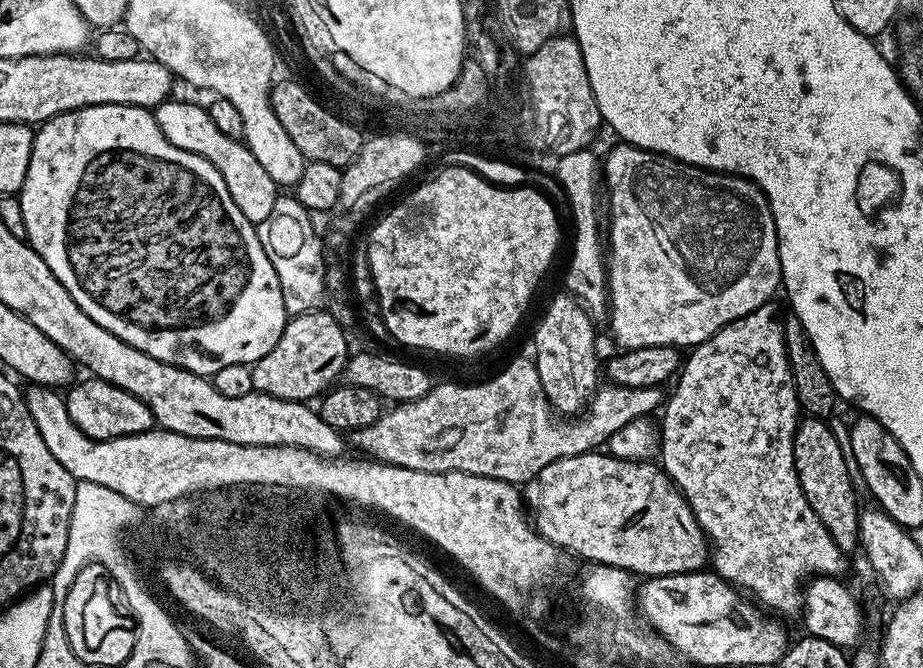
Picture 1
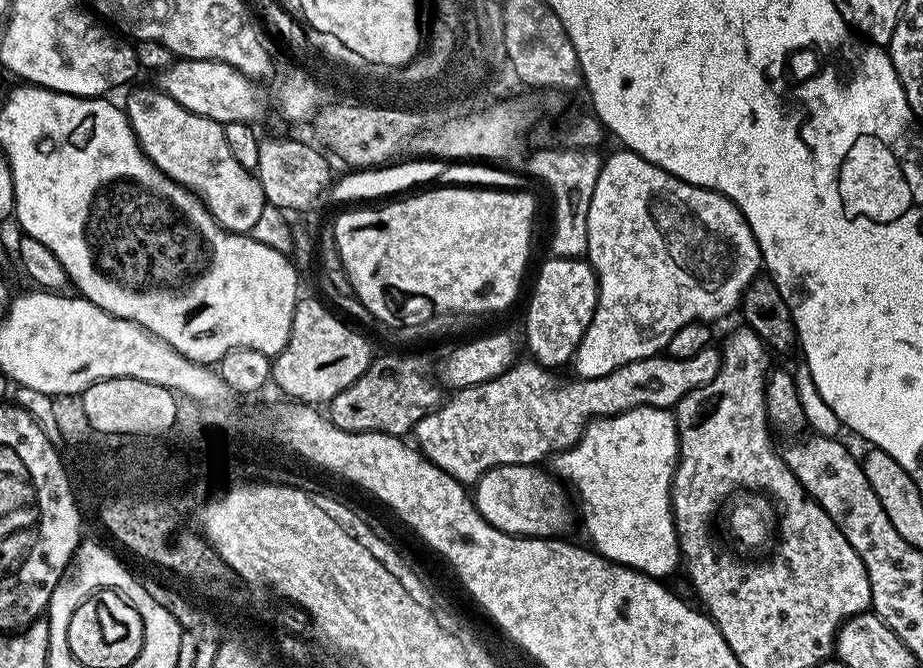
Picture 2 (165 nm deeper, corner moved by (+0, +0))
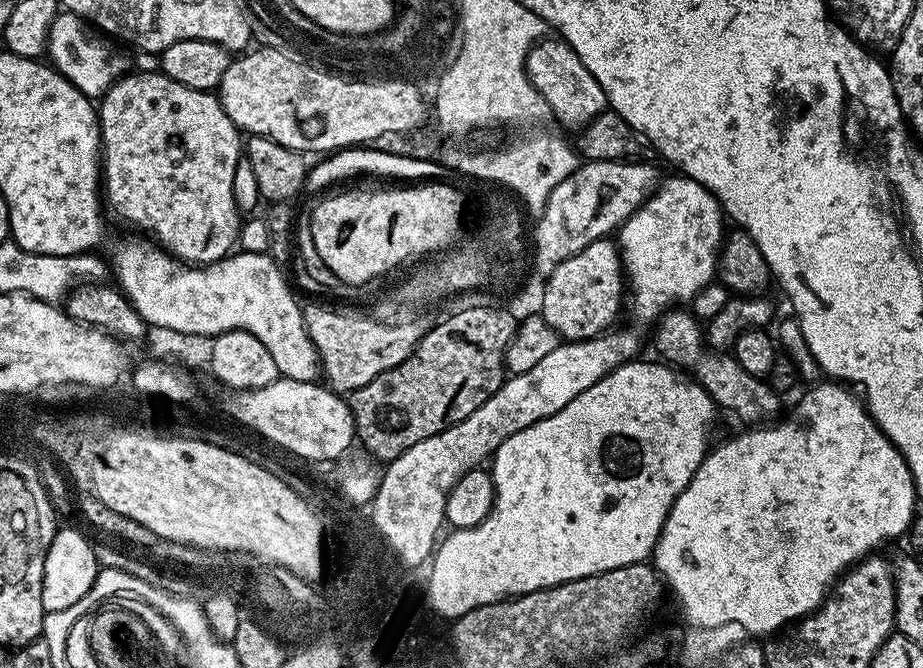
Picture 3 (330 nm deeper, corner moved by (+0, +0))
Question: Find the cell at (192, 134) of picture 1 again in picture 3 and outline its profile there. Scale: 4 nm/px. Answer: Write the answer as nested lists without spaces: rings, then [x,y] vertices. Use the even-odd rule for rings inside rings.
[[[159,70],[131,72],[115,80],[98,100],[102,192],[107,207],[112,207],[118,219],[145,228],[140,229],[145,233],[156,232],[155,243],[177,260],[192,266],[222,260],[233,251],[242,223],[234,202],[234,170],[242,158],[242,133],[226,114],[219,95],[190,90]]]

